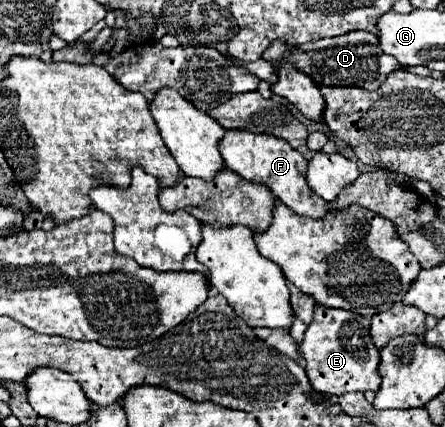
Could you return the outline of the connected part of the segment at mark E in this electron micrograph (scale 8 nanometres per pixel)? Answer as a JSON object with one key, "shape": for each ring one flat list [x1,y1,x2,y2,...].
{"shape":[[315,307,313,321,307,325,305,337,299,343,299,351,303,359,307,361,305,371,311,381,311,387,319,393,329,393,329,395,343,395,349,391,377,391,381,385,381,375,377,373,379,367,379,349,373,345,371,335,369,335,369,319,359,317,357,313,351,313,347,309,327,309,327,307]]}

